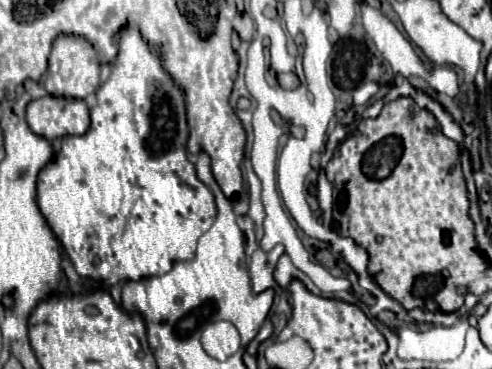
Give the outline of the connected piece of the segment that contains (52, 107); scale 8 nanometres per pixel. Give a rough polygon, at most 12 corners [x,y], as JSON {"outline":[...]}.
{"outline":[[44,95],[26,107],[30,129],[46,139],[84,135],[84,99]]}

